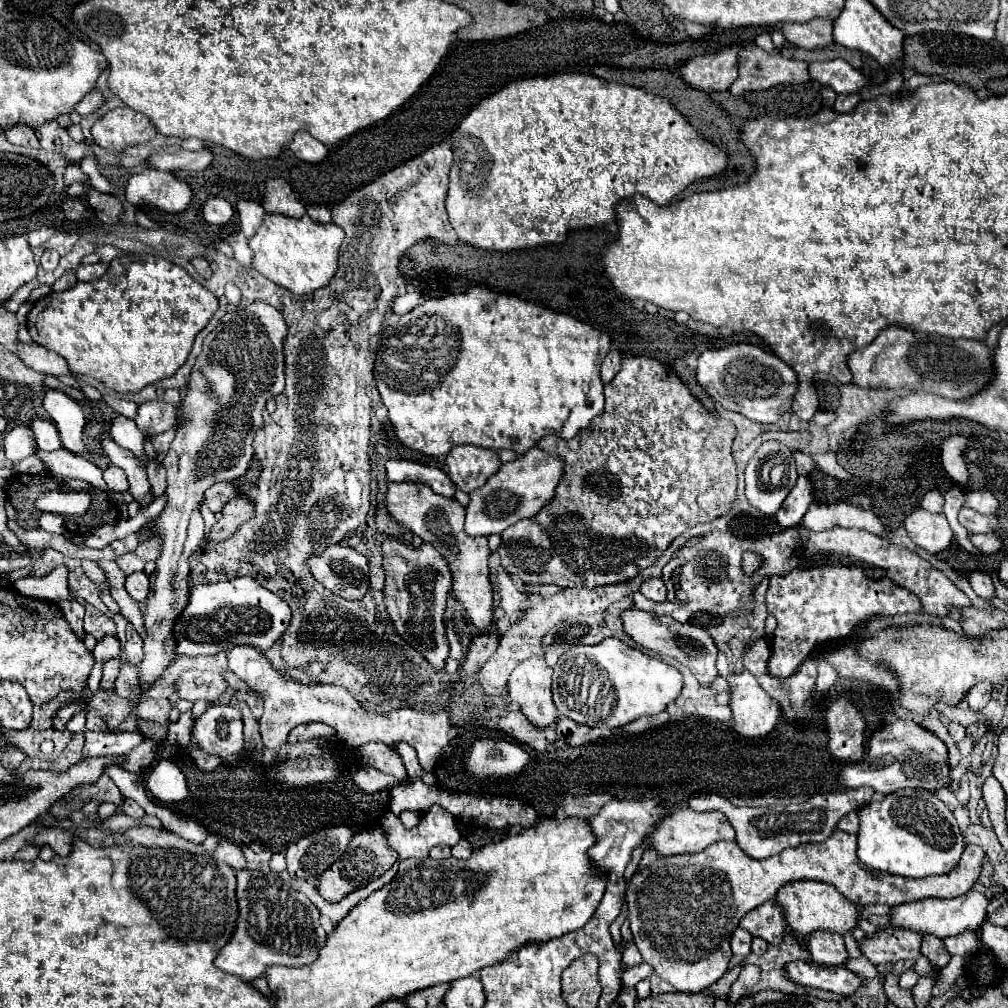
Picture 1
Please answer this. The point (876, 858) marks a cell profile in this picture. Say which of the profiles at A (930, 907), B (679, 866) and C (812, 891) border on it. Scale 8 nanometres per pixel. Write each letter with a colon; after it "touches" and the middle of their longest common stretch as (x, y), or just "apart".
A: apart
B: touches (901, 875)
C: apart

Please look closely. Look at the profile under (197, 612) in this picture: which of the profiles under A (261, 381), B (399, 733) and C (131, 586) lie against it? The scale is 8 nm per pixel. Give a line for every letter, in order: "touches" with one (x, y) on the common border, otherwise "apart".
A: touches (177, 619)
B: touches (247, 644)
C: apart

